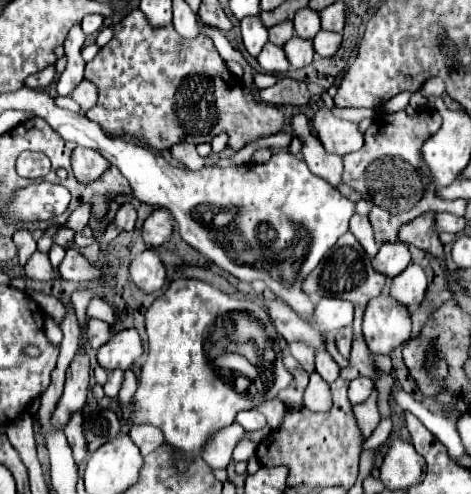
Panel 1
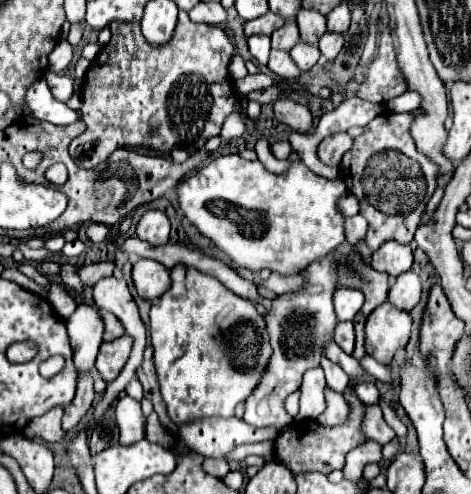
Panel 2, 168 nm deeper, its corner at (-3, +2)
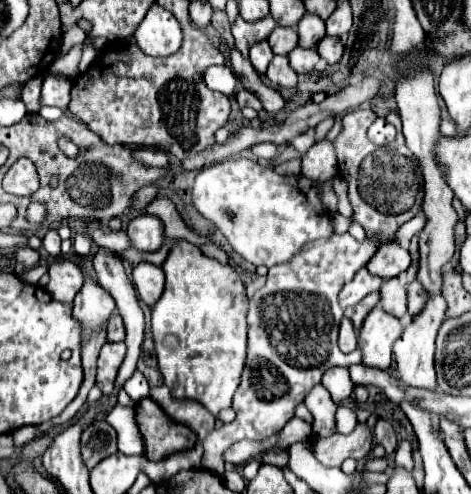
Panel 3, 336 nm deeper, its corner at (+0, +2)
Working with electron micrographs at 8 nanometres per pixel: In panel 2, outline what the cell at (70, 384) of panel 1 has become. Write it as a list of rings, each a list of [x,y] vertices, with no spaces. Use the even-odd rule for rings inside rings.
[[[80,303],[76,311],[66,319],[66,327],[74,349],[76,369],[92,369],[104,333],[104,321],[98,309],[88,303]]]

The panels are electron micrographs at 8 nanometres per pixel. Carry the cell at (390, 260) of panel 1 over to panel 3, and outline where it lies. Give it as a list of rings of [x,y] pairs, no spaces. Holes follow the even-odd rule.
[[[387,243],[375,251],[375,255],[367,263],[367,269],[371,275],[377,275],[381,279],[393,279],[399,273],[407,271],[409,265],[411,265],[409,251],[399,247],[397,243]]]

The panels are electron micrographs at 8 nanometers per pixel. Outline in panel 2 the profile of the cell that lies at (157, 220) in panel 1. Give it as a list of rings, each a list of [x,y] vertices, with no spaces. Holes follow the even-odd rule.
[[[146,211],[136,225],[136,235],[150,245],[166,245],[170,235],[170,221],[162,211]]]

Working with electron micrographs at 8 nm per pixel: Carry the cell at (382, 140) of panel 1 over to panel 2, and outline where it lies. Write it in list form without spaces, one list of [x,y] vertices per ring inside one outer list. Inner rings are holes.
[[[382,113],[364,127],[364,133],[354,139],[352,149],[342,157],[340,173],[348,191],[358,197],[360,215],[368,221],[366,245],[372,251],[390,239],[408,245],[436,189],[438,165],[416,151],[410,123],[410,113]]]

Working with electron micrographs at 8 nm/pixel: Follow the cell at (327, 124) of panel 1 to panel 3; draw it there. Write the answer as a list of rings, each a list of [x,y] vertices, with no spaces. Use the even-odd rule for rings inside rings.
[[[323,139],[307,151],[307,155],[303,157],[301,175],[313,181],[327,181],[337,175],[337,157],[333,141]]]

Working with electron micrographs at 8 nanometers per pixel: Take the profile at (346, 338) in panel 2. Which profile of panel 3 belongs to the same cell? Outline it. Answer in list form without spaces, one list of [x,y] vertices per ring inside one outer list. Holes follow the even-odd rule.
[[[343,317],[341,325],[339,325],[339,347],[345,353],[351,353],[357,347],[357,339],[355,339],[355,333],[353,333],[353,325],[351,325],[351,321],[347,317]]]

